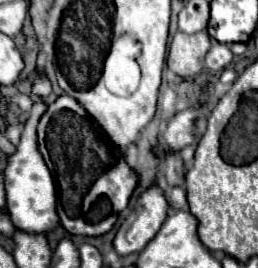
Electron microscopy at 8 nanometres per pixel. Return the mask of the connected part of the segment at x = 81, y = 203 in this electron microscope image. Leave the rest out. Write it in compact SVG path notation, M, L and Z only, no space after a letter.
M69 95L57 97L47 105L39 125L39 147L41 135L47 147L47 161L57 187L57 213L61 225L69 235L97 237L107 233L117 215L127 207L133 189L137 187L137 175L127 167L123 153L107 139L101 127L89 117L89 113Z

